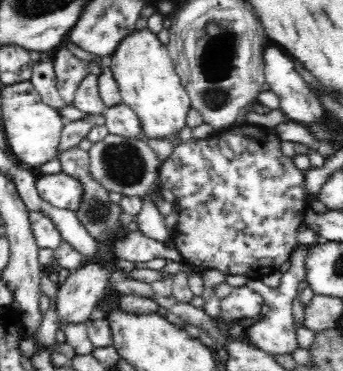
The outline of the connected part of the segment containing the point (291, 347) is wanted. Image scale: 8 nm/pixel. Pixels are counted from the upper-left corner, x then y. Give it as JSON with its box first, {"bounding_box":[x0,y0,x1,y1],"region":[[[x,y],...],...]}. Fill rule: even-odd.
{"bounding_box":[243,246,312,355],"region":[[[300,246],[294,249],[289,261],[291,263],[288,271],[282,274],[280,285],[277,288],[270,288],[265,285],[262,279],[250,279],[245,284],[250,289],[254,290],[264,299],[264,304],[270,307],[269,312],[258,320],[254,325],[244,331],[243,338],[246,341],[254,344],[257,348],[264,350],[266,353],[274,355],[290,355],[298,349],[298,341],[296,340],[296,325],[294,325],[294,317],[292,316],[292,301],[296,299],[298,285],[306,277],[305,259],[307,251],[312,249],[312,246]]]}

